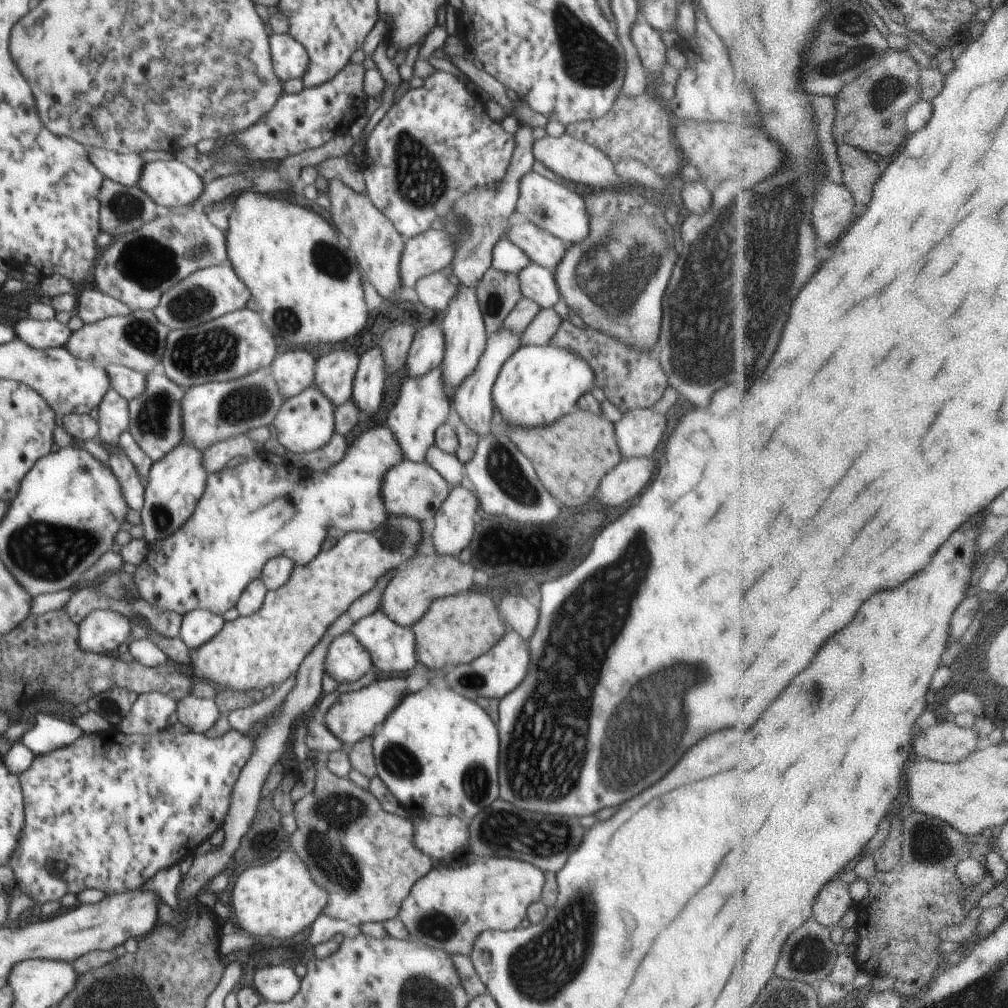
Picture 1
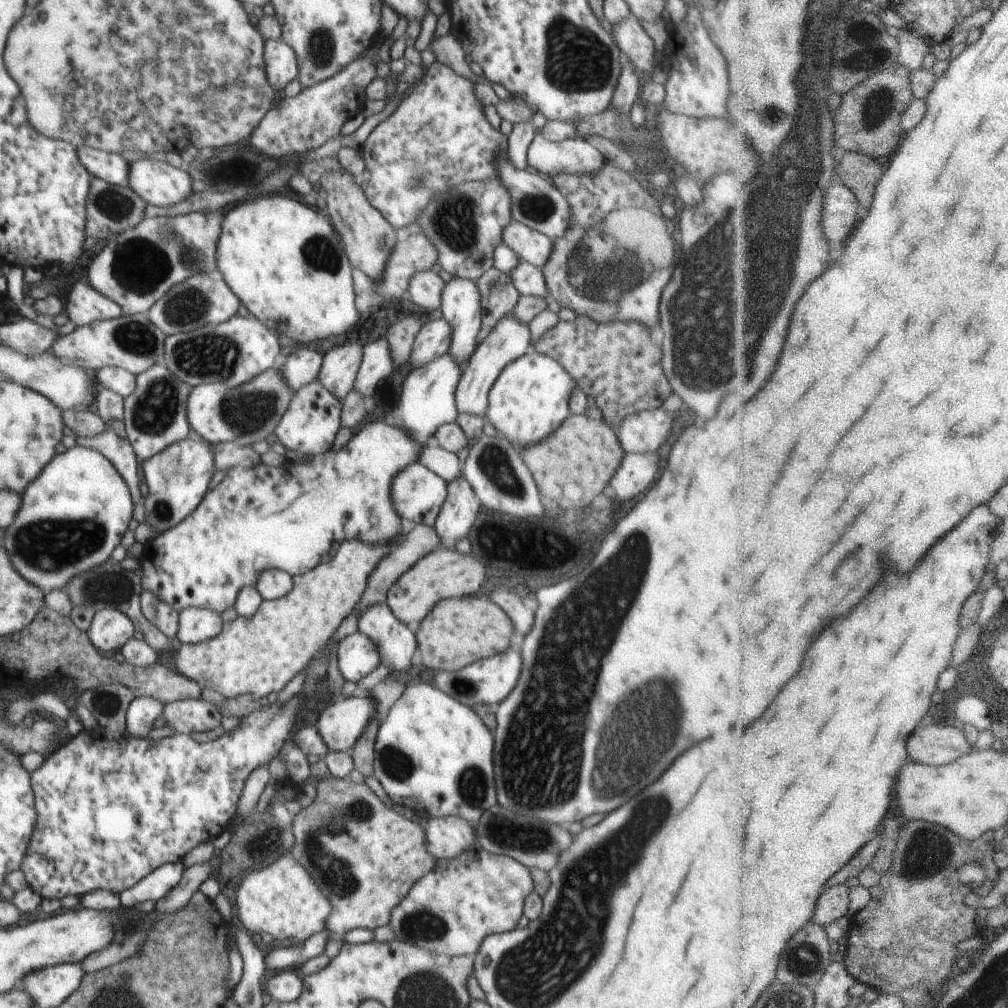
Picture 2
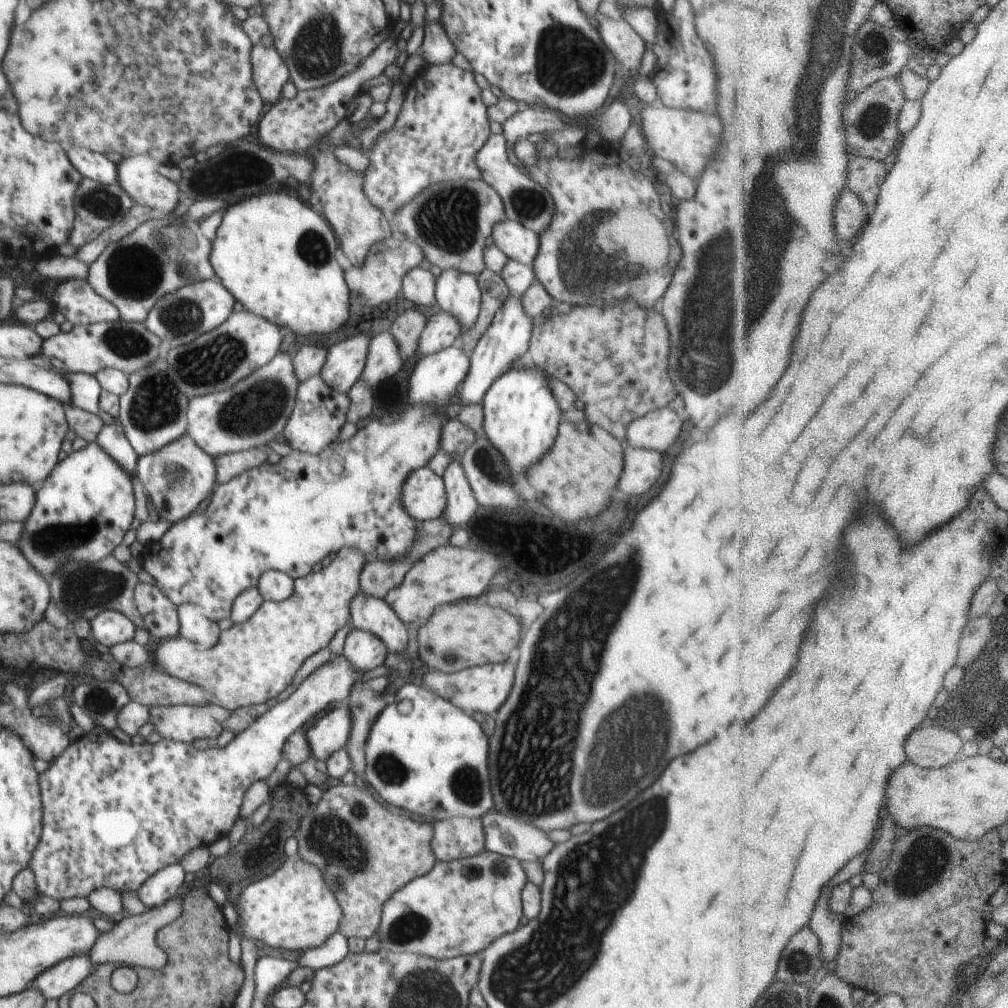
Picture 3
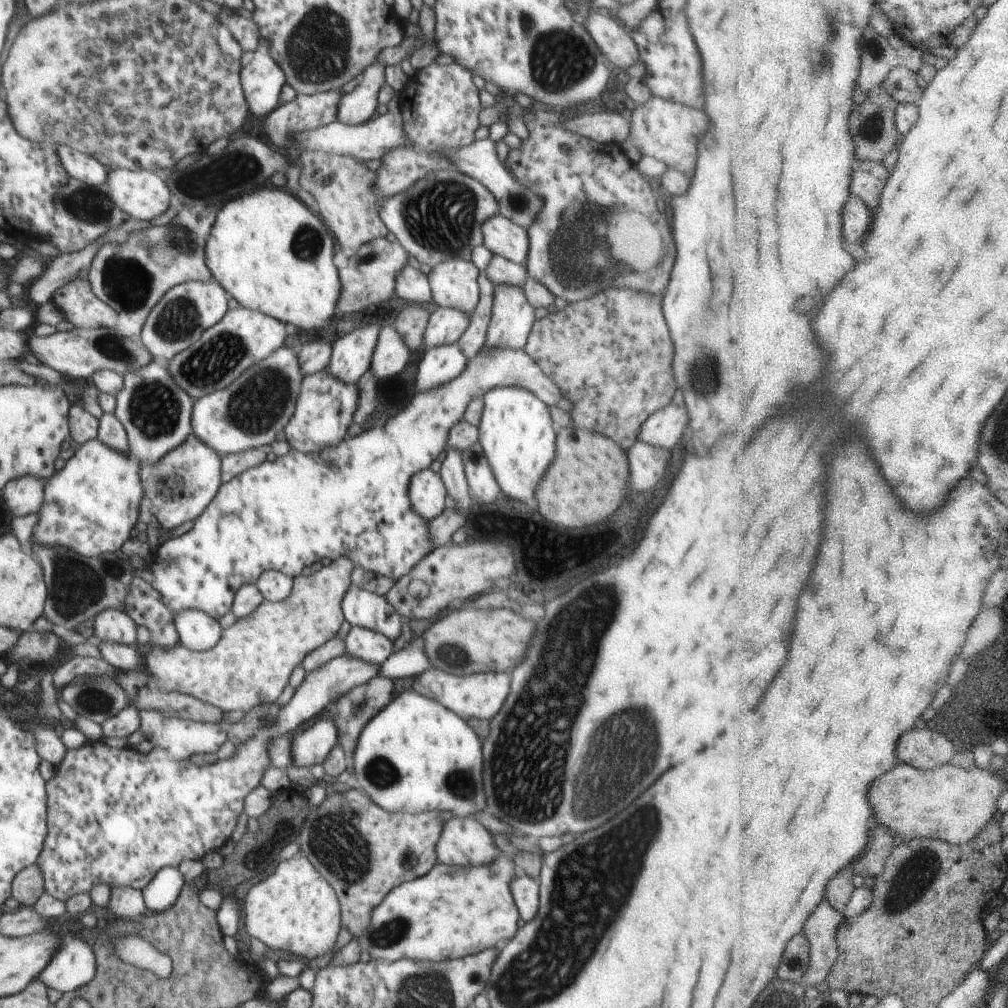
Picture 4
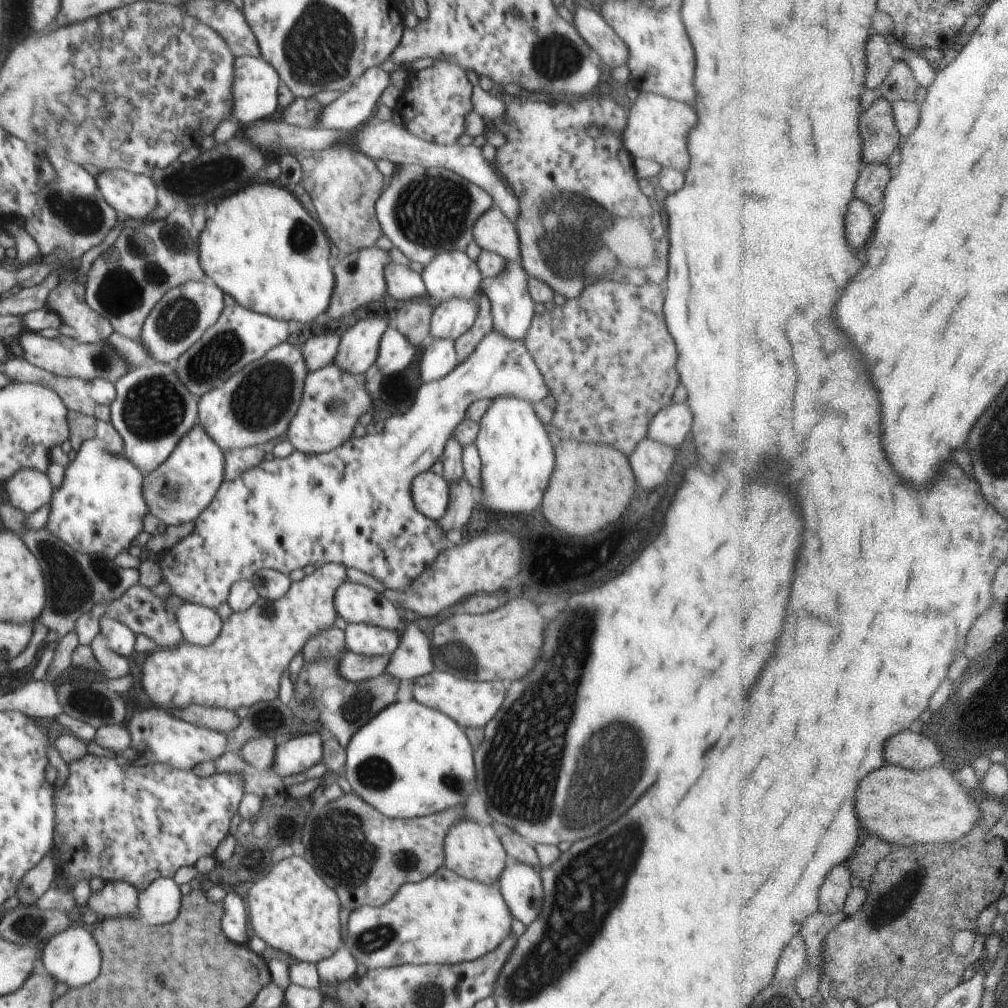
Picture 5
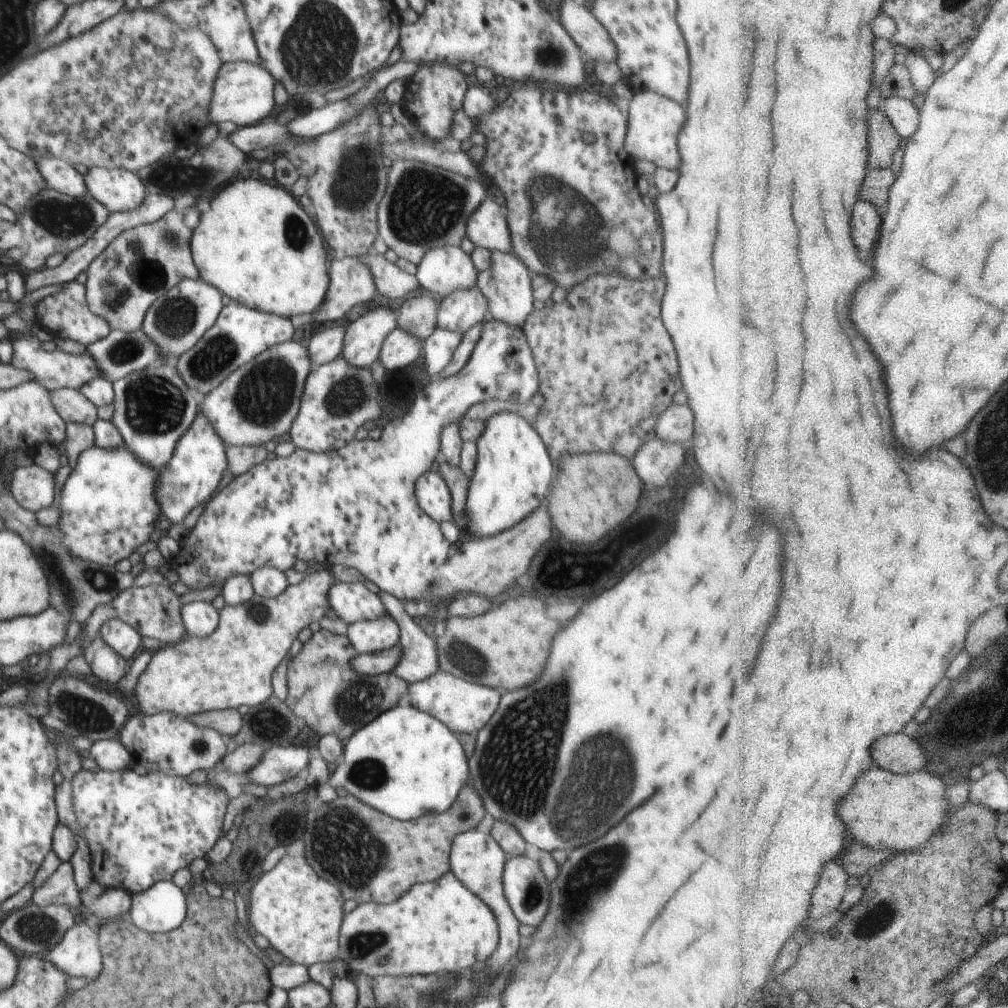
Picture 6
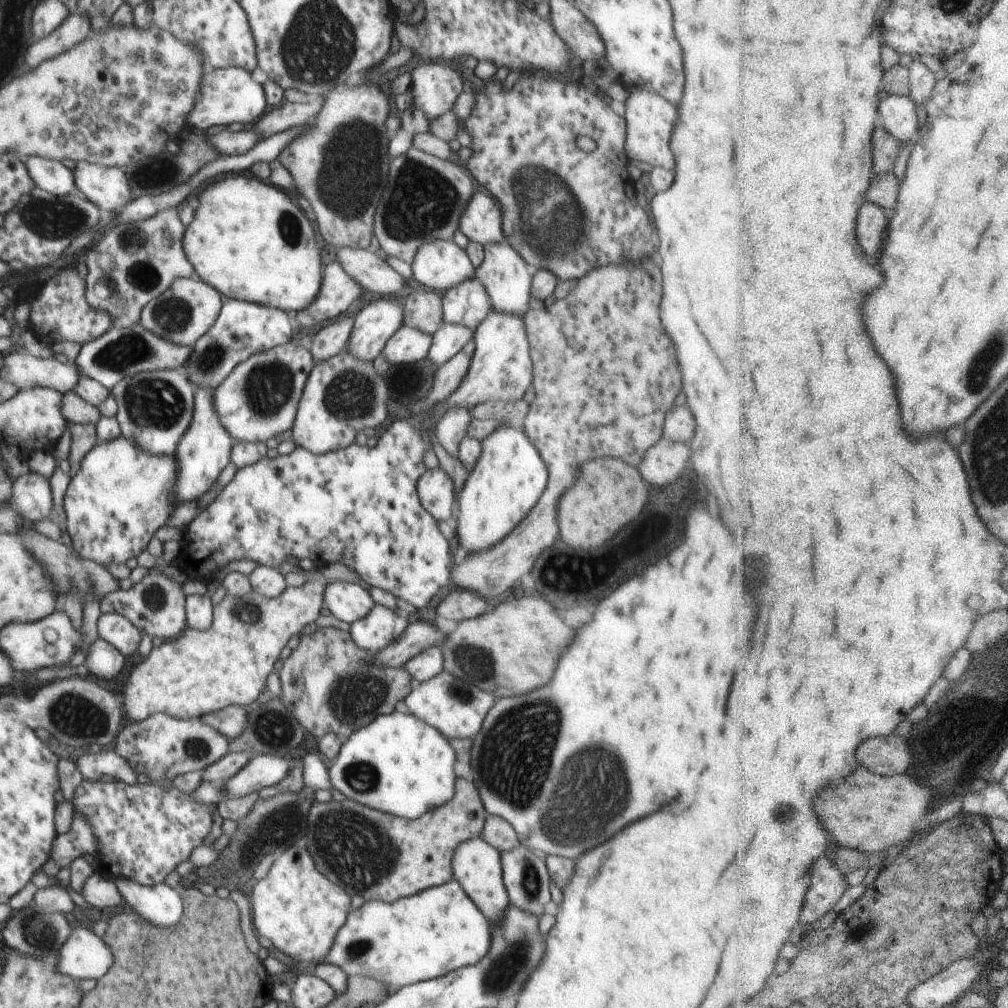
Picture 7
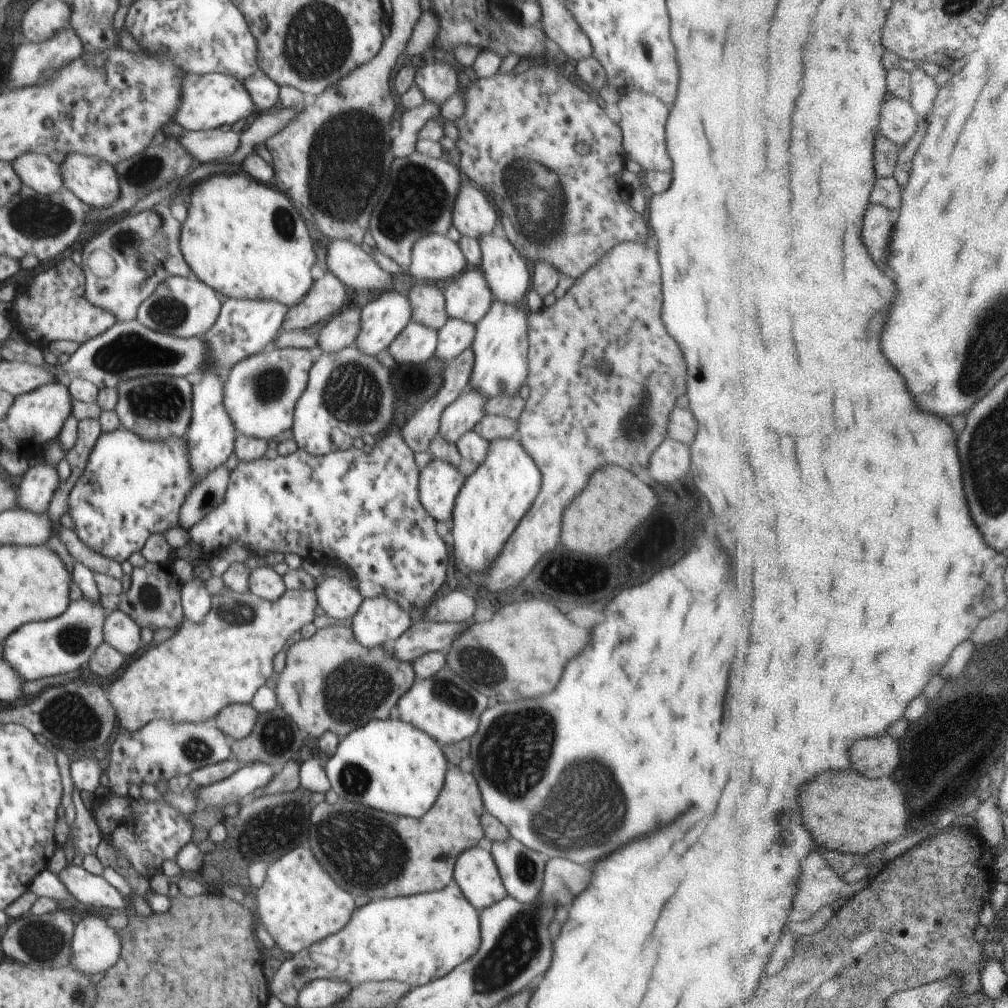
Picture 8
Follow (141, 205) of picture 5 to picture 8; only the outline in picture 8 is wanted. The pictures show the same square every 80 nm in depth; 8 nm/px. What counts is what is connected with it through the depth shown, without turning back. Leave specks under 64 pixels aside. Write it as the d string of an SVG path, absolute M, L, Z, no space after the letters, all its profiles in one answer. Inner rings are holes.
M69 152L59 168L63 186L90 207L101 209L118 198L118 178L113 166L106 161Z

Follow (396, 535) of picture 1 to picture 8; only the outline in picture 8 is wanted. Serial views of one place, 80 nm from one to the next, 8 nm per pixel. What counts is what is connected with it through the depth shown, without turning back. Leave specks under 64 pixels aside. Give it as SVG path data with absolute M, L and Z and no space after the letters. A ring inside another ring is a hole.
M226 590L211 596L211 609L200 623L184 618L174 636L144 651L140 659L126 667L120 678L113 682L107 692L108 700L115 710L120 730L134 732L153 720L174 723L199 723L216 718L230 704L251 704L256 691L268 682L274 671L274 657L284 648L293 634L314 620L317 606L315 592L287 590L275 601L267 601L250 590L237 593Z

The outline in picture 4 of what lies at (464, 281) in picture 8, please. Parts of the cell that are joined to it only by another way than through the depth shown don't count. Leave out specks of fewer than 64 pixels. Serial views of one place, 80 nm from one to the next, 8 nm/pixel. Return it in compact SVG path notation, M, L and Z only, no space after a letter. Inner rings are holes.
M439 307L429 315L423 338L423 350L453 345L470 324L471 315L456 307Z

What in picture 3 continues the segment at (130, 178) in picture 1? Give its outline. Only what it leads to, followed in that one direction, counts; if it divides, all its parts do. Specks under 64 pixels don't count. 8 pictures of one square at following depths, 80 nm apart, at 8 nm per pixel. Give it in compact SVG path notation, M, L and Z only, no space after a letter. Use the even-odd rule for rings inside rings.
M68 148L66 156L70 164L83 176L103 185L117 184L117 166L102 154L86 152L82 148Z

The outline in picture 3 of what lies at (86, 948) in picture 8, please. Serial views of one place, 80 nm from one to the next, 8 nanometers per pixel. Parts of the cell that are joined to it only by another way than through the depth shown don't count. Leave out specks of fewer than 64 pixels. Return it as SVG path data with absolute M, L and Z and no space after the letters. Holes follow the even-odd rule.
M89 954L74 955L58 961L54 966L41 972L31 986L36 987L45 1000L74 993L75 988L95 970Z

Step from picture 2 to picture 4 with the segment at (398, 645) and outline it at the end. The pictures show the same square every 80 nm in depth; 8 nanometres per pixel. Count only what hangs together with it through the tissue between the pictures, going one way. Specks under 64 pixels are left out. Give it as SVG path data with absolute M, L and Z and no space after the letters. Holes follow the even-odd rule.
M351 584L342 597L344 618L354 626L369 628L395 641L402 630L399 612L382 593Z

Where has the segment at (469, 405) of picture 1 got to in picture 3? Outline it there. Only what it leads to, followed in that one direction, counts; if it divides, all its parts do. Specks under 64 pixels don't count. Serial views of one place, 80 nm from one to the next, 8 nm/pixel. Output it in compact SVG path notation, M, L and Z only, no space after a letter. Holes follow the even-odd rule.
M508 293L501 307L494 314L491 325L481 336L472 354L469 355L469 371L458 391L462 407L481 403L490 385L501 374L508 371L517 358L528 355L533 325L533 319L524 310L521 297Z

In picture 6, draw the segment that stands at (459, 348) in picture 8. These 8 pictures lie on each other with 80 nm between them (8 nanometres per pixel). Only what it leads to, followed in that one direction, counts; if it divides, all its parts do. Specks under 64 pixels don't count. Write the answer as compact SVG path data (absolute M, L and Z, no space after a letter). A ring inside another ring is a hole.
M438 327L423 342L424 362L426 362L426 370L432 378L435 379L443 371L443 368L448 366L462 337L462 333Z

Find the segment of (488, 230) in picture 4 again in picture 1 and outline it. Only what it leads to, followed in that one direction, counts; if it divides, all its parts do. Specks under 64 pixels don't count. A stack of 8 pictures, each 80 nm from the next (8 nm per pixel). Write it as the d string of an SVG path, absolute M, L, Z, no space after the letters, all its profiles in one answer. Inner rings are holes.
M516 212L510 217L506 232L510 242L518 246L532 263L551 270L555 269L569 247L563 240L532 224Z

